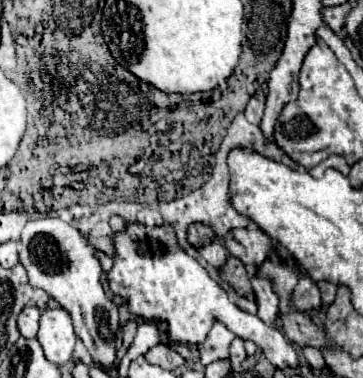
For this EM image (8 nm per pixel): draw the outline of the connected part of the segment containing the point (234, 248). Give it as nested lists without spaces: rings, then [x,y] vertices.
[[[234,228],[224,236],[226,250],[246,266],[262,264],[272,252],[272,240],[262,230]]]

